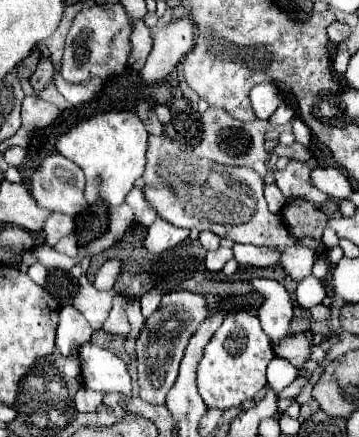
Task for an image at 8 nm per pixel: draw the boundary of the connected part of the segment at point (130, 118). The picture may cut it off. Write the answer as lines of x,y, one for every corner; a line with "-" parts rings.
103,112
79,122
67,134
57,140
57,152
73,160
85,174
85,200
89,204
97,200
119,206
135,180
143,176
147,150
147,130
133,112

